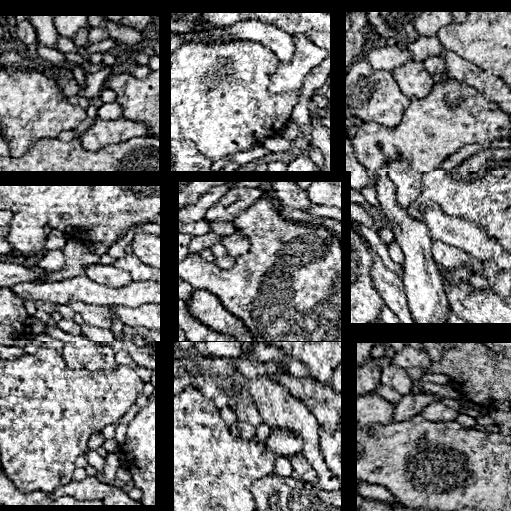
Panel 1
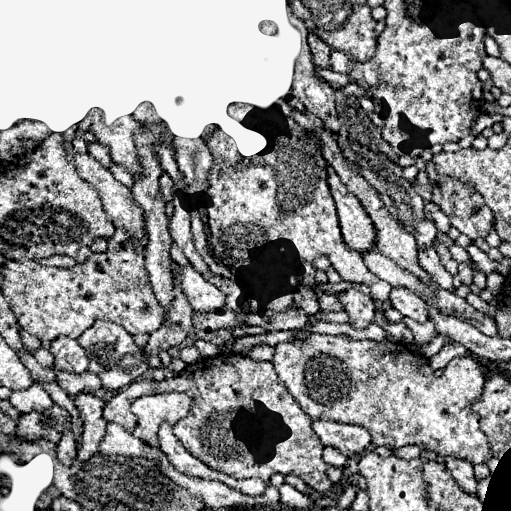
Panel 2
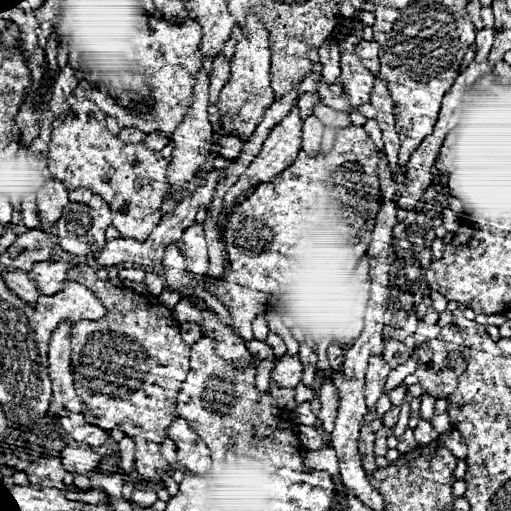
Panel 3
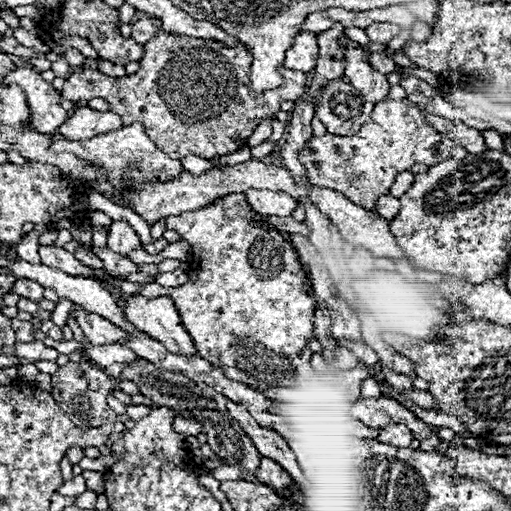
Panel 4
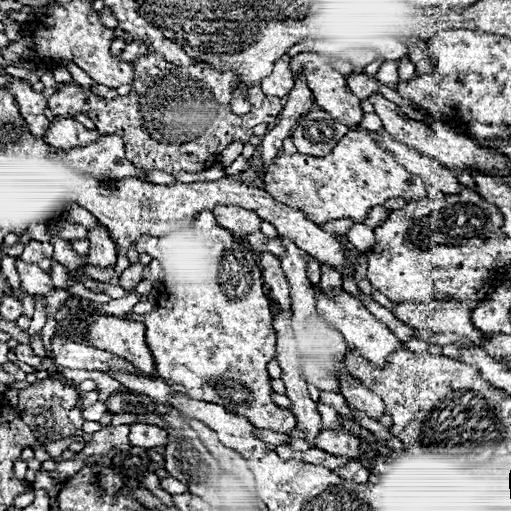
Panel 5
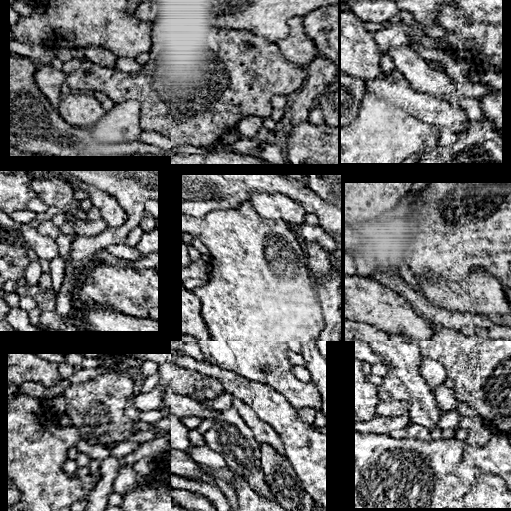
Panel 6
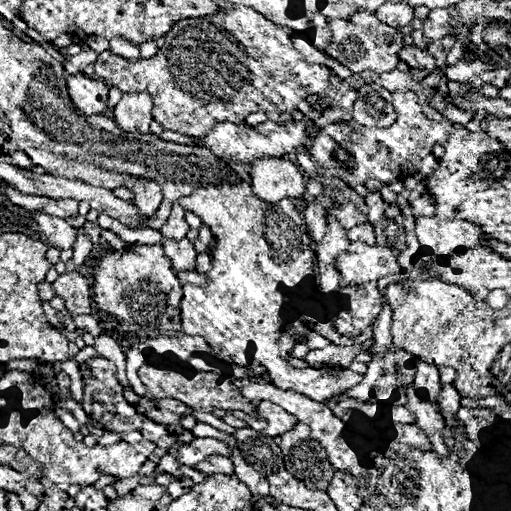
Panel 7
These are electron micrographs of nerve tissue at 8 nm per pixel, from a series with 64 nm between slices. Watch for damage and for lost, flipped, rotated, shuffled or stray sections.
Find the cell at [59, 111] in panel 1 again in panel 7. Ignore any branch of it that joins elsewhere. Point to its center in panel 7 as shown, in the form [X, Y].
[75, 65]

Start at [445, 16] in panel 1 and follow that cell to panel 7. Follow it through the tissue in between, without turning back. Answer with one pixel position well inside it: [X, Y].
[395, 15]

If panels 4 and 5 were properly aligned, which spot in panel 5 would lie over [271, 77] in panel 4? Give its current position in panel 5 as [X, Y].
[247, 103]

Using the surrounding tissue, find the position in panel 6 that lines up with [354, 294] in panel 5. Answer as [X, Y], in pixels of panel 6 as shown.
[393, 287]

